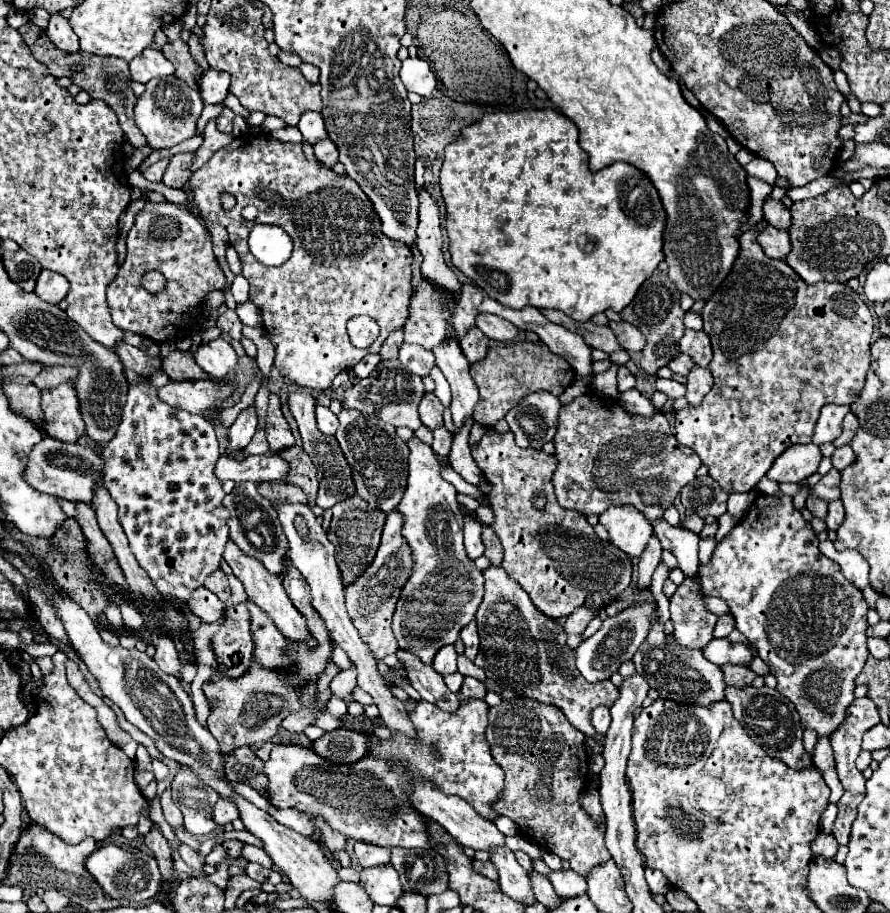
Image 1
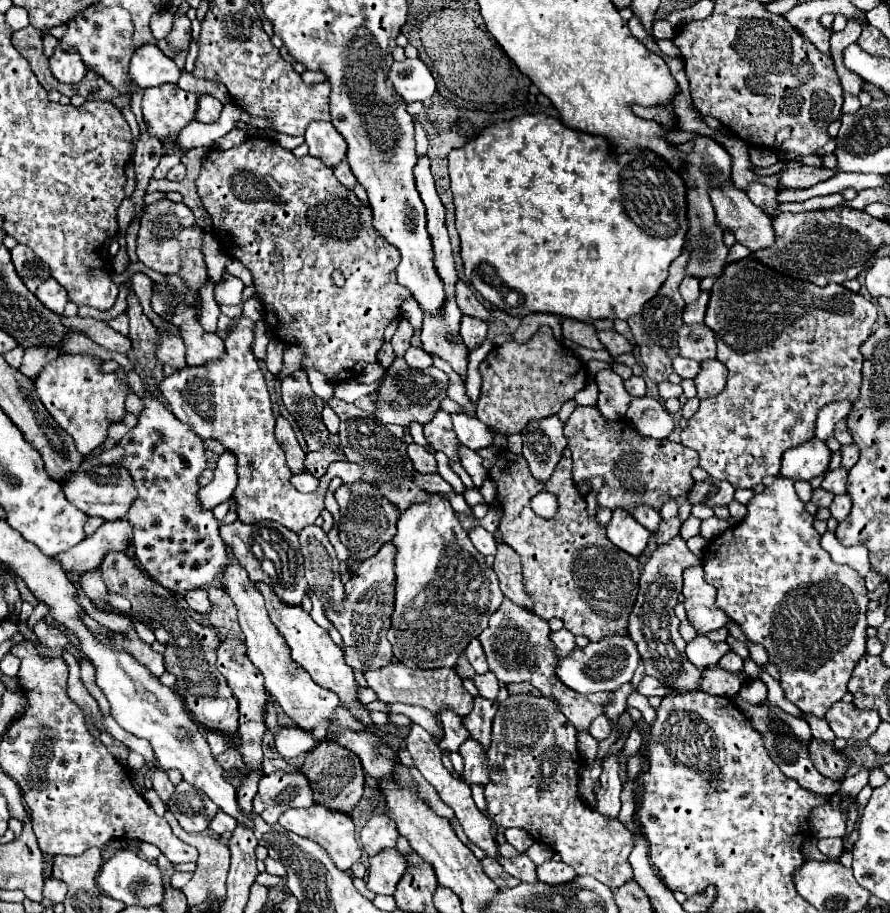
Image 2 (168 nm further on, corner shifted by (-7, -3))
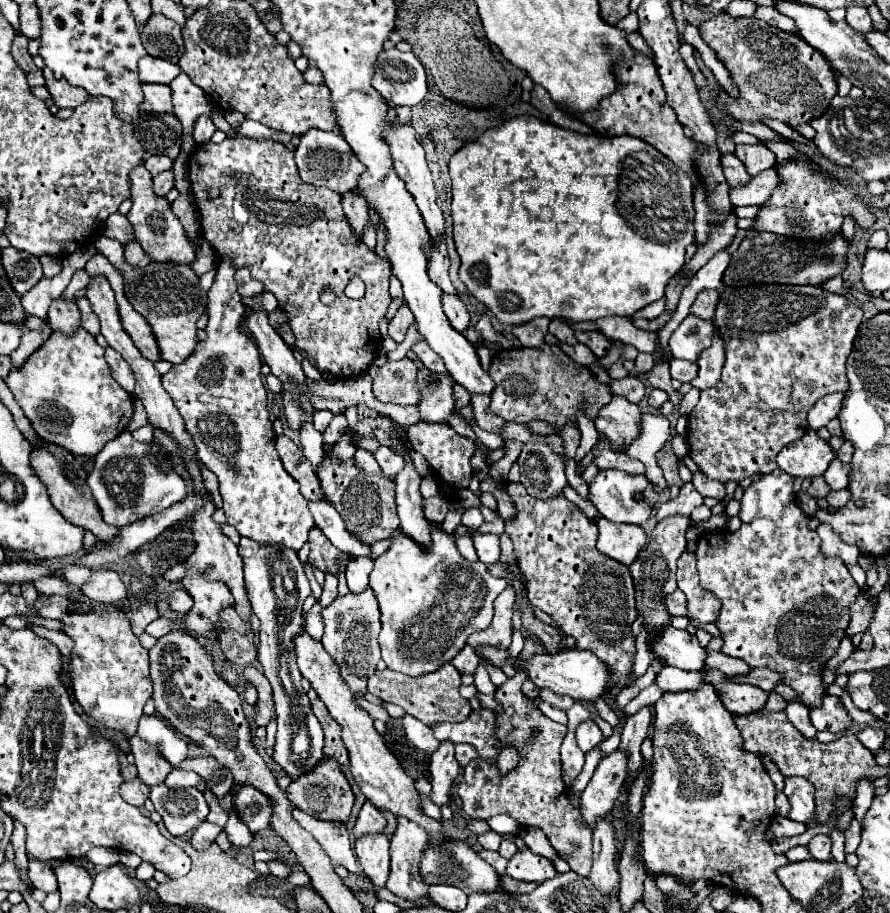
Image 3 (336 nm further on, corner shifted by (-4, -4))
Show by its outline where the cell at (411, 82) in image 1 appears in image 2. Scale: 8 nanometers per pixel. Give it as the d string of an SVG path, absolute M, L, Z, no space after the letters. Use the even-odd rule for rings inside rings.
M419 58L393 62L389 70L389 78L393 80L395 90L401 94L405 102L415 102L415 100L423 102L437 92L435 78Z

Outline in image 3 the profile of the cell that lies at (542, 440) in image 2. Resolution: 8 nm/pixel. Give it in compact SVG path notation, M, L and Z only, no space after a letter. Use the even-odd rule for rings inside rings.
M546 443L524 447L520 457L520 483L534 499L550 499L564 493L568 485L562 457L552 453Z

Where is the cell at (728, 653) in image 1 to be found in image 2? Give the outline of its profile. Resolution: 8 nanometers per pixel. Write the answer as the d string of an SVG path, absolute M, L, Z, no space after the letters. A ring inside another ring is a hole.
M707 636L693 638L685 650L687 658L699 668L715 666L727 652L731 652L731 646L727 642L713 642Z

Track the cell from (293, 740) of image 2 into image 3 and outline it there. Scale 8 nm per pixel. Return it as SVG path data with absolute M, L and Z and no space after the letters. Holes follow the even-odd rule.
M242 537L238 551L244 561L246 589L252 603L252 613L260 619L258 661L272 685L274 701L276 701L278 733L276 733L276 745L274 745L274 755L276 755L274 759L292 779L298 779L300 775L306 775L306 771L312 771L312 767L316 767L316 763L320 763L320 759L324 757L322 727L310 709L308 695L300 685L302 675L296 665L296 651L294 651L296 635L300 635L302 631L302 603L310 593L310 585L304 575L304 563L300 563L300 559L296 557L296 551L292 549L284 551L282 547L260 547L258 543ZM274 563L276 563L276 571L272 569ZM300 727L304 727L308 735L308 745L310 745L308 755L296 755L292 751L292 743Z

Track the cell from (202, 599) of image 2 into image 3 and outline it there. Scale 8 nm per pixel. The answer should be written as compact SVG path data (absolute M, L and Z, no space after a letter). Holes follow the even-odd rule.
M176 589L176 591L170 593L168 605L170 605L170 609L176 611L176 613L188 613L188 611L192 609L194 601L192 601L192 597L190 597L184 589Z

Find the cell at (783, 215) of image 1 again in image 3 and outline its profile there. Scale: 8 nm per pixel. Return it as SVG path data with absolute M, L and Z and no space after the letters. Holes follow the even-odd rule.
M722 155L722 169L724 169L724 177L728 179L728 185L742 185L750 179L750 175L746 173L746 167L740 163L740 159L736 159L736 155Z

